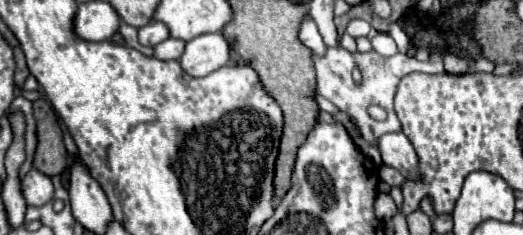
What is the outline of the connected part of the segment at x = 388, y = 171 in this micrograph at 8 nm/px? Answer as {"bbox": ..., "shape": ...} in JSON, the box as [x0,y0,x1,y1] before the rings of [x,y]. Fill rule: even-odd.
{"bbox":[378,165,404,187],"shape":[[[380,165],[380,167],[378,167],[378,175],[380,175],[380,181],[388,183],[390,187],[400,187],[402,181],[404,181],[404,177],[402,177],[396,169],[386,167],[386,165]]]}

